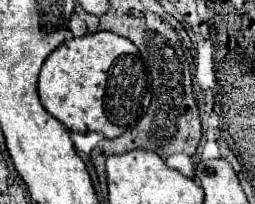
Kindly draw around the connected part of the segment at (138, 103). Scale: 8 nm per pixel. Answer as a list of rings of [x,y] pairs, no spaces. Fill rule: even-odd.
[[[101,31],[95,35],[83,35],[73,37],[65,41],[65,45],[59,45],[43,63],[41,75],[39,75],[39,99],[41,105],[61,123],[71,125],[69,129],[73,133],[87,133],[97,131],[105,137],[113,139],[123,135],[129,127],[133,127],[147,111],[151,103],[151,91],[147,83],[147,71],[143,65],[143,59],[137,53],[137,47],[119,35],[113,35],[109,31]],[[111,117],[111,125],[105,125],[105,119]]]

